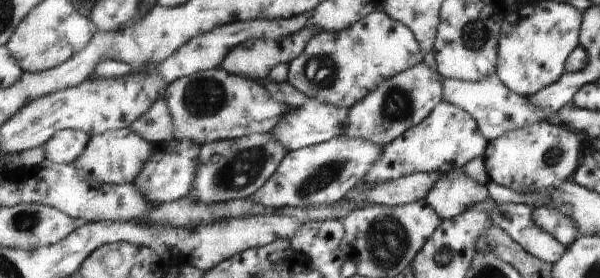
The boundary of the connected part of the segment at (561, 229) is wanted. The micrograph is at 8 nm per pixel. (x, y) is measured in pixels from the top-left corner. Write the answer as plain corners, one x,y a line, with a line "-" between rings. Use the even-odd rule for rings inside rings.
547,206
535,207
532,211
532,219
535,225
544,229
549,235
553,235
565,247
573,244
580,237
576,222
559,210

